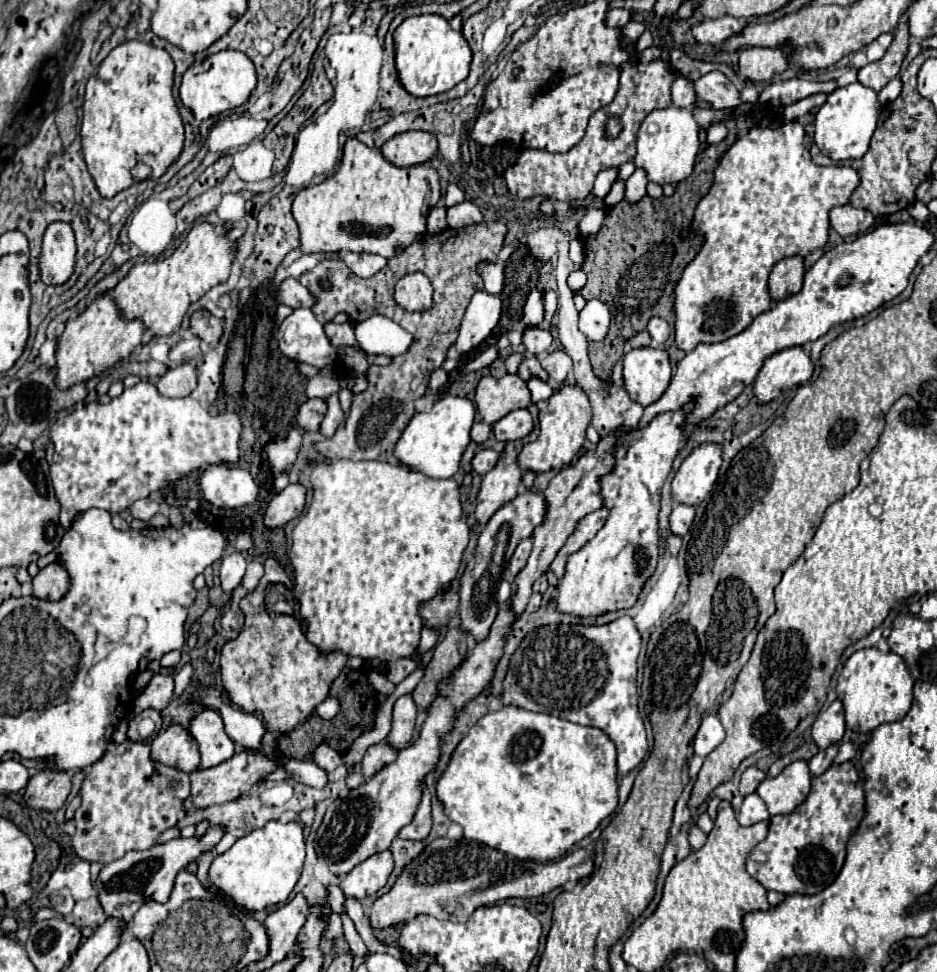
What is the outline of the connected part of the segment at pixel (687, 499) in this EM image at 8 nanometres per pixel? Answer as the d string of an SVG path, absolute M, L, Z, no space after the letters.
M704 443L692 449L672 479L674 501L696 507L712 491L720 465L722 445Z

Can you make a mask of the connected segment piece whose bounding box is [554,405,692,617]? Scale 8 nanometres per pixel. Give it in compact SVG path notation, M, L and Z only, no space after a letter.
M692 405L654 417L648 427L624 433L616 447L616 465L602 477L602 497L610 515L604 527L580 551L572 553L566 573L558 583L554 607L576 617L600 617L608 611L630 609L658 563L658 513L660 491L672 461L684 447L682 423Z

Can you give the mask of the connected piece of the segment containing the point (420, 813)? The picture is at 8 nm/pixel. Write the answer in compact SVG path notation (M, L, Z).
M424 785L422 803L414 815L414 819L400 831L400 839L412 839L412 841L424 841L430 835L432 829L432 815L430 815L430 801L428 801L428 789Z

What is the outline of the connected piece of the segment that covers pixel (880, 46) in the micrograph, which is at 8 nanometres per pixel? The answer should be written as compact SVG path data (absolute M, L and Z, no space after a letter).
M880 35L878 39L874 39L874 41L866 47L868 61L878 61L878 59L882 59L882 55L886 53L890 41L892 41L892 35Z

